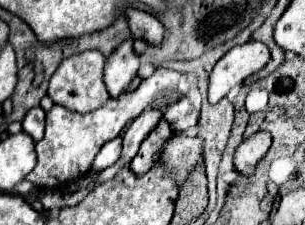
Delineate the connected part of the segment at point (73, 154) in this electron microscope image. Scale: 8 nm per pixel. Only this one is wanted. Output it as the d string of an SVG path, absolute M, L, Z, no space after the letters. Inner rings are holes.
M159 67L159 69L155 69L155 73L151 77L143 79L135 91L121 93L117 99L109 97L103 107L99 107L91 113L77 113L77 111L69 111L61 105L55 105L47 113L45 137L35 145L37 165L25 177L25 181L29 181L35 187L41 187L41 189L57 189L57 191L65 189L69 183L77 181L79 177L83 177L91 169L93 159L99 153L99 149L107 141L115 139L121 133L121 129L125 127L125 123L139 117L139 113L147 105L151 105L151 103L173 103L175 99L185 97L191 87L197 87L197 79L193 75L183 75L183 73ZM165 89L169 89L169 95L157 99L157 95Z

